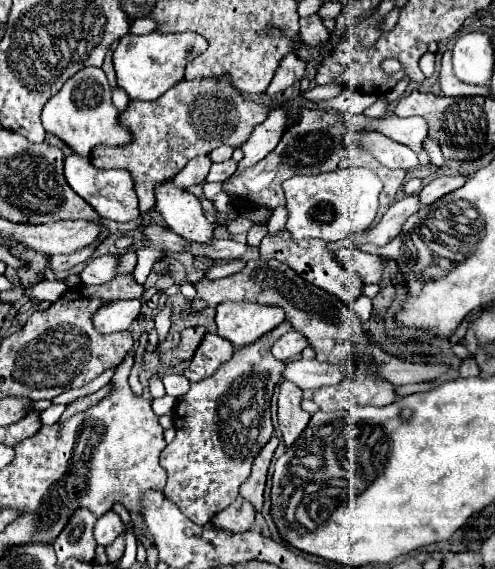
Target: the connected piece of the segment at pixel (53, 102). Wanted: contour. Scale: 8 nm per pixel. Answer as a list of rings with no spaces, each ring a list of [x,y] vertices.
[[[88,66],[76,72],[66,84],[54,94],[42,108],[42,124],[46,132],[64,140],[76,154],[88,156],[90,150],[98,144],[120,146],[126,144],[130,136],[128,130],[118,126],[118,112],[110,100],[110,86],[102,68]]]

